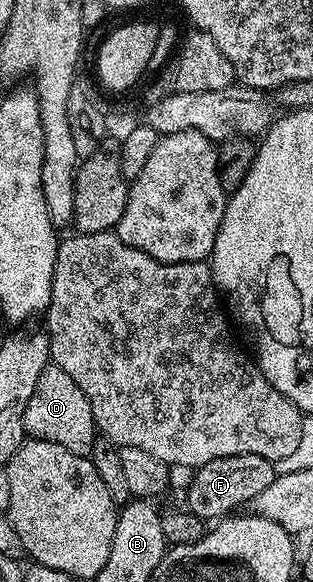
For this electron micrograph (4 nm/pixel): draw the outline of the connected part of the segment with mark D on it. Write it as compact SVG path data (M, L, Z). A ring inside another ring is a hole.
M49 363L42 374L38 374L34 394L30 394L30 402L26 402L24 431L31 439L58 442L58 446L66 446L66 450L79 456L88 456L92 443L98 438L96 419L92 417L86 394L82 394L82 386L54 363Z

